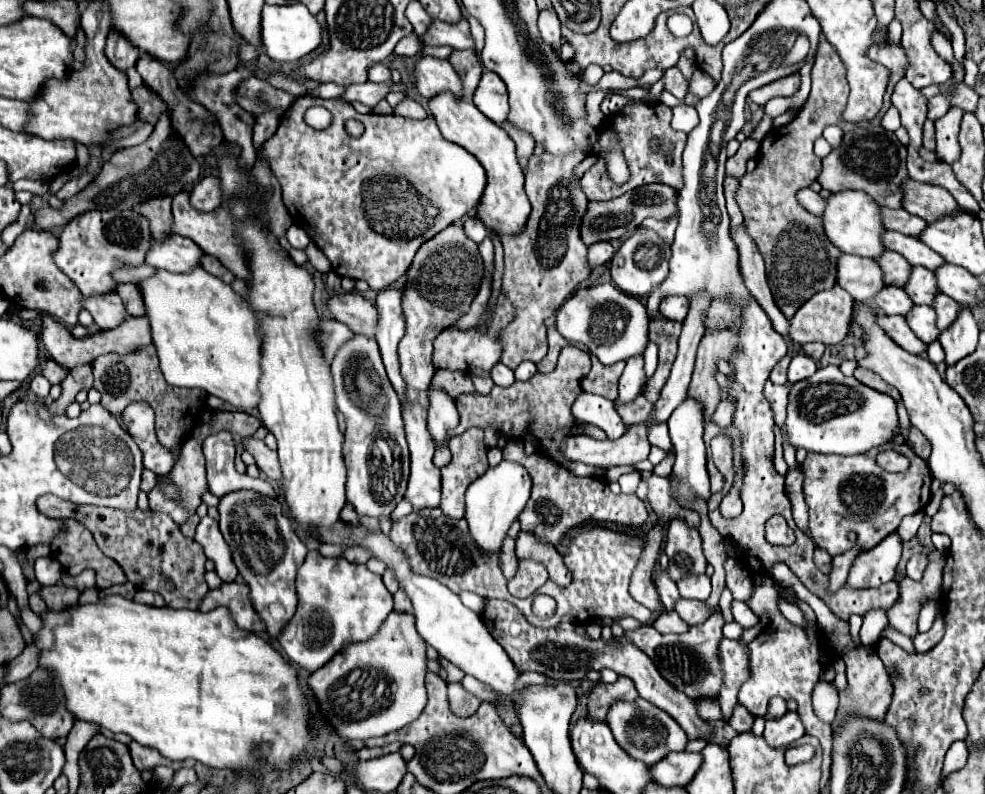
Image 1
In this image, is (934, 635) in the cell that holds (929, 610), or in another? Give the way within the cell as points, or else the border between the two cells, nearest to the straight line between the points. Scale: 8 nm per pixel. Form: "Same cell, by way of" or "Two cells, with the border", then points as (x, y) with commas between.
Two cells, with the border (918, 633), (925, 633), (931, 629), (935, 616), (937, 615), (938, 609), (942, 607)

